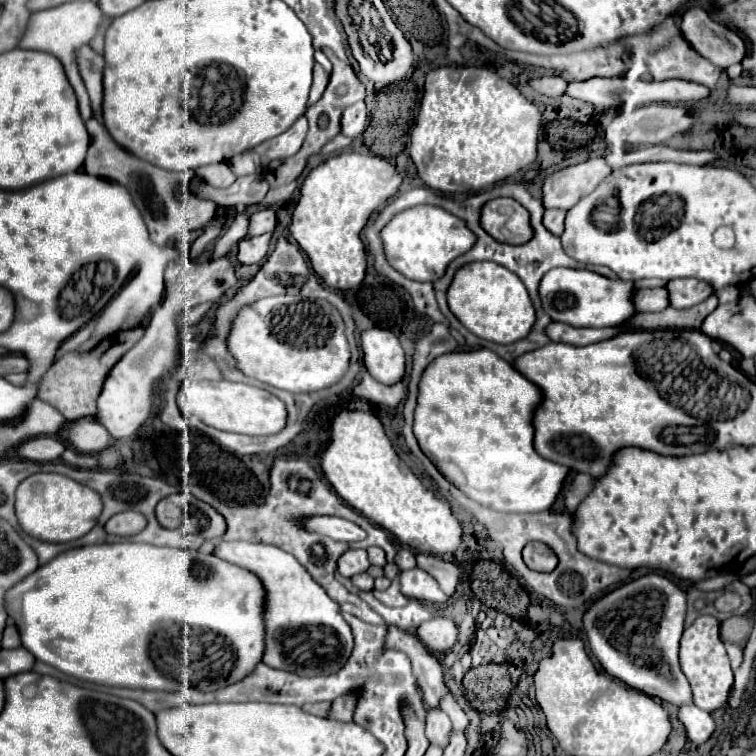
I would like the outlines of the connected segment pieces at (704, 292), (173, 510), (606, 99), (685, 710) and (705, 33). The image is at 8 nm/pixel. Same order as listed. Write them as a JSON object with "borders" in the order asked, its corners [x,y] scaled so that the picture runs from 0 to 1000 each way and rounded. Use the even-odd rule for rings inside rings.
{"borders":[[[[893,368],[882,373],[885,386],[885,405],[888,407],[914,407],[930,397],[935,397],[943,384],[933,373],[925,373],[922,368]]],[[[229,653],[210,664],[208,669],[208,688],[218,698],[237,698],[239,688],[250,680],[250,653]]],[[[779,103],[771,108],[753,108],[750,111],[750,127],[755,130],[766,130],[771,135],[782,135],[782,138],[792,138],[792,140],[813,140],[813,135],[824,135],[824,103]]],[[[903,931],[898,937],[898,952],[906,960],[911,979],[919,984],[933,981],[940,974],[940,968],[946,966],[946,955],[938,947],[938,942],[922,937],[919,931]]],[[[914,8],[903,19],[901,42],[930,77],[935,77],[951,90],[975,85],[985,74],[983,50],[962,40],[959,34],[943,29],[935,13],[927,8]]]]}

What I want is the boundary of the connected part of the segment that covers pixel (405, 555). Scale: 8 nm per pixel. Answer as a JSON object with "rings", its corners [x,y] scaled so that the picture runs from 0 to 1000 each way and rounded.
{"rings":[[[530,725],[522,735],[522,746],[530,751],[530,754],[541,754],[541,751],[549,751],[549,733],[541,728],[541,725]]]}

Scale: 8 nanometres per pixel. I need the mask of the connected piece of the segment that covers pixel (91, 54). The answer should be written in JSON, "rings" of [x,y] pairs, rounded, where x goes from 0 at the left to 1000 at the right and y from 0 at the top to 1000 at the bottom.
{"rings":[[[107,61],[102,66],[102,87],[104,87],[104,98],[112,108],[112,116],[118,122],[120,130],[120,143],[126,148],[126,153],[131,153],[134,148],[134,130],[136,130],[136,74],[128,71],[120,61]]]}

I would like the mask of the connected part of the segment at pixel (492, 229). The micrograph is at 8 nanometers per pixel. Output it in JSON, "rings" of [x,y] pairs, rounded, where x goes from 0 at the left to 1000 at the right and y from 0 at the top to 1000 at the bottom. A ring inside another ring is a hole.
{"rings":[[[655,262],[636,275],[636,302],[665,323],[694,323],[702,317],[700,280],[679,262]]]}

